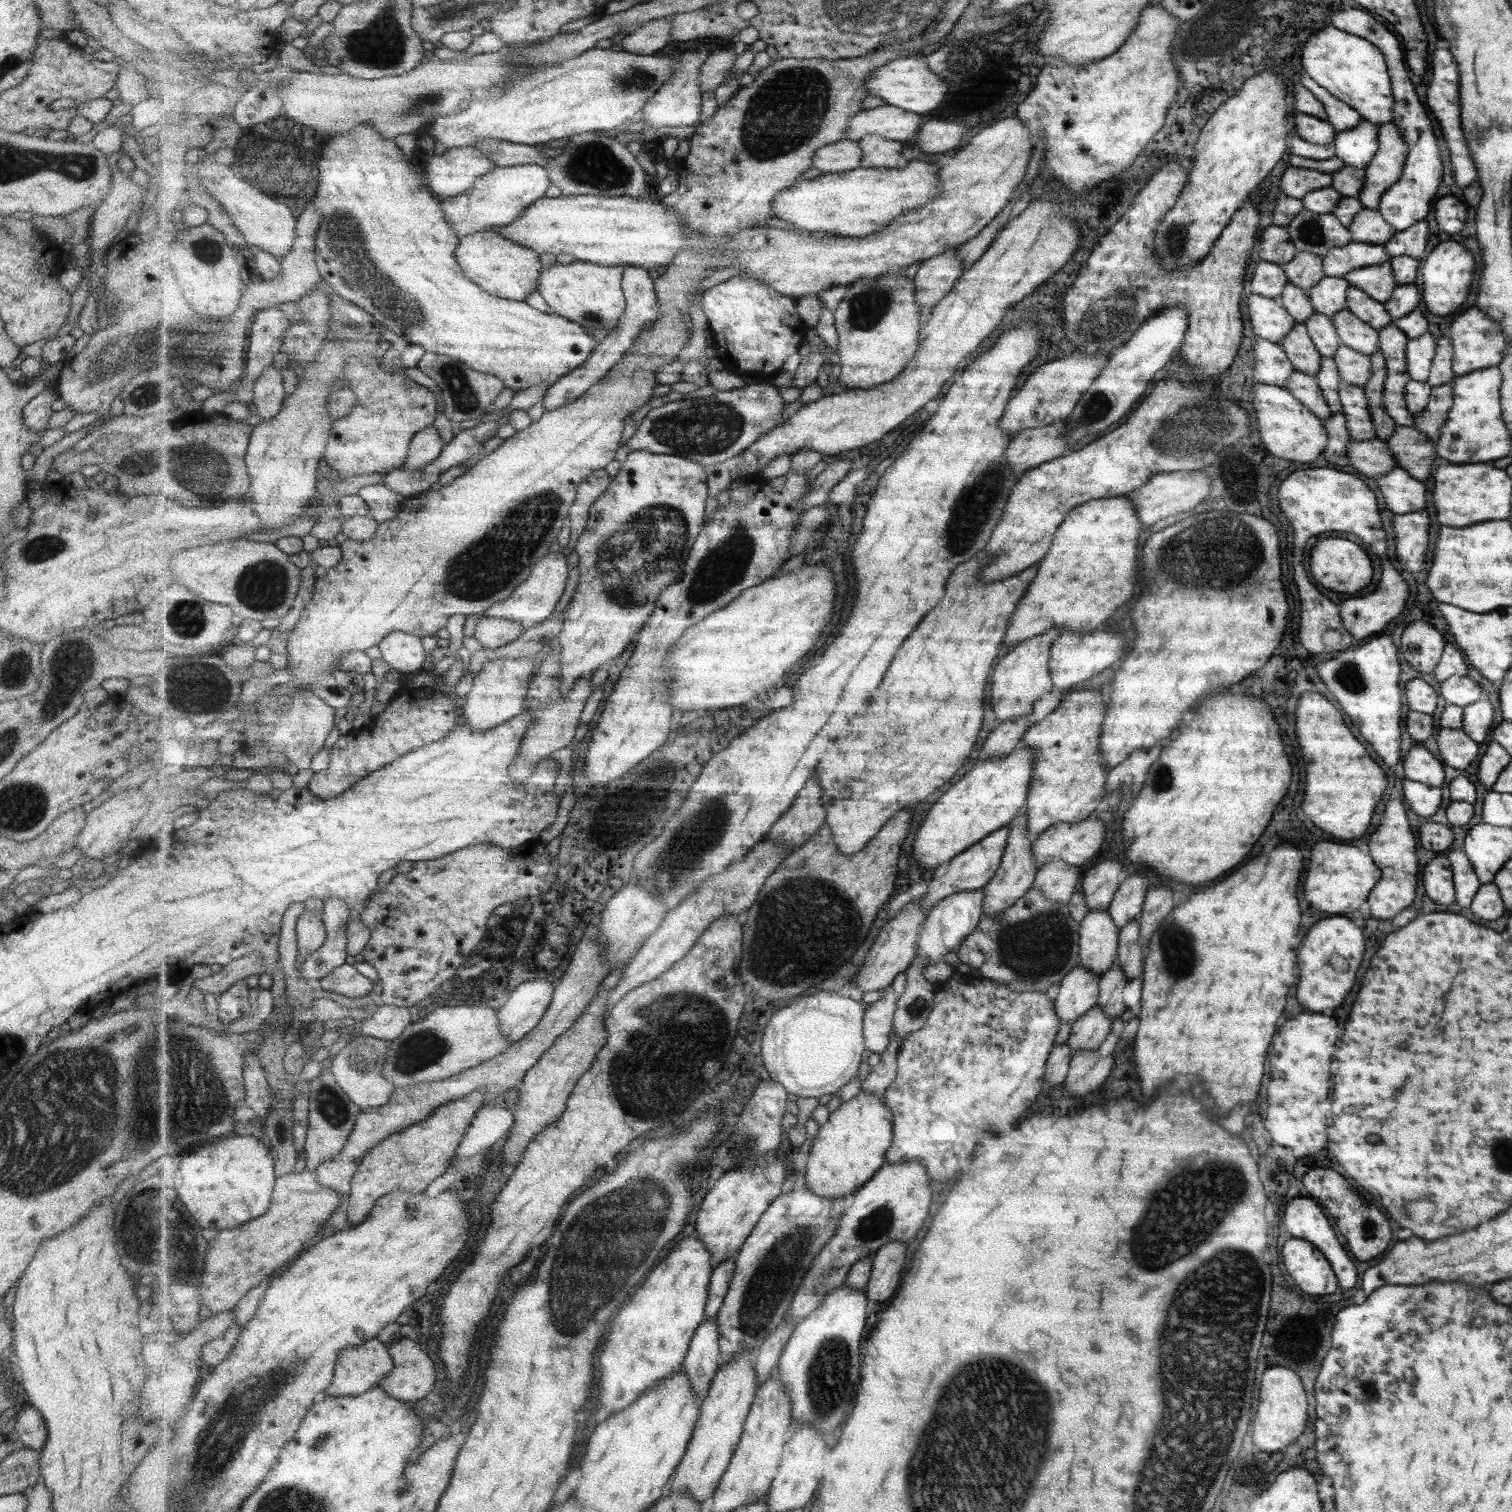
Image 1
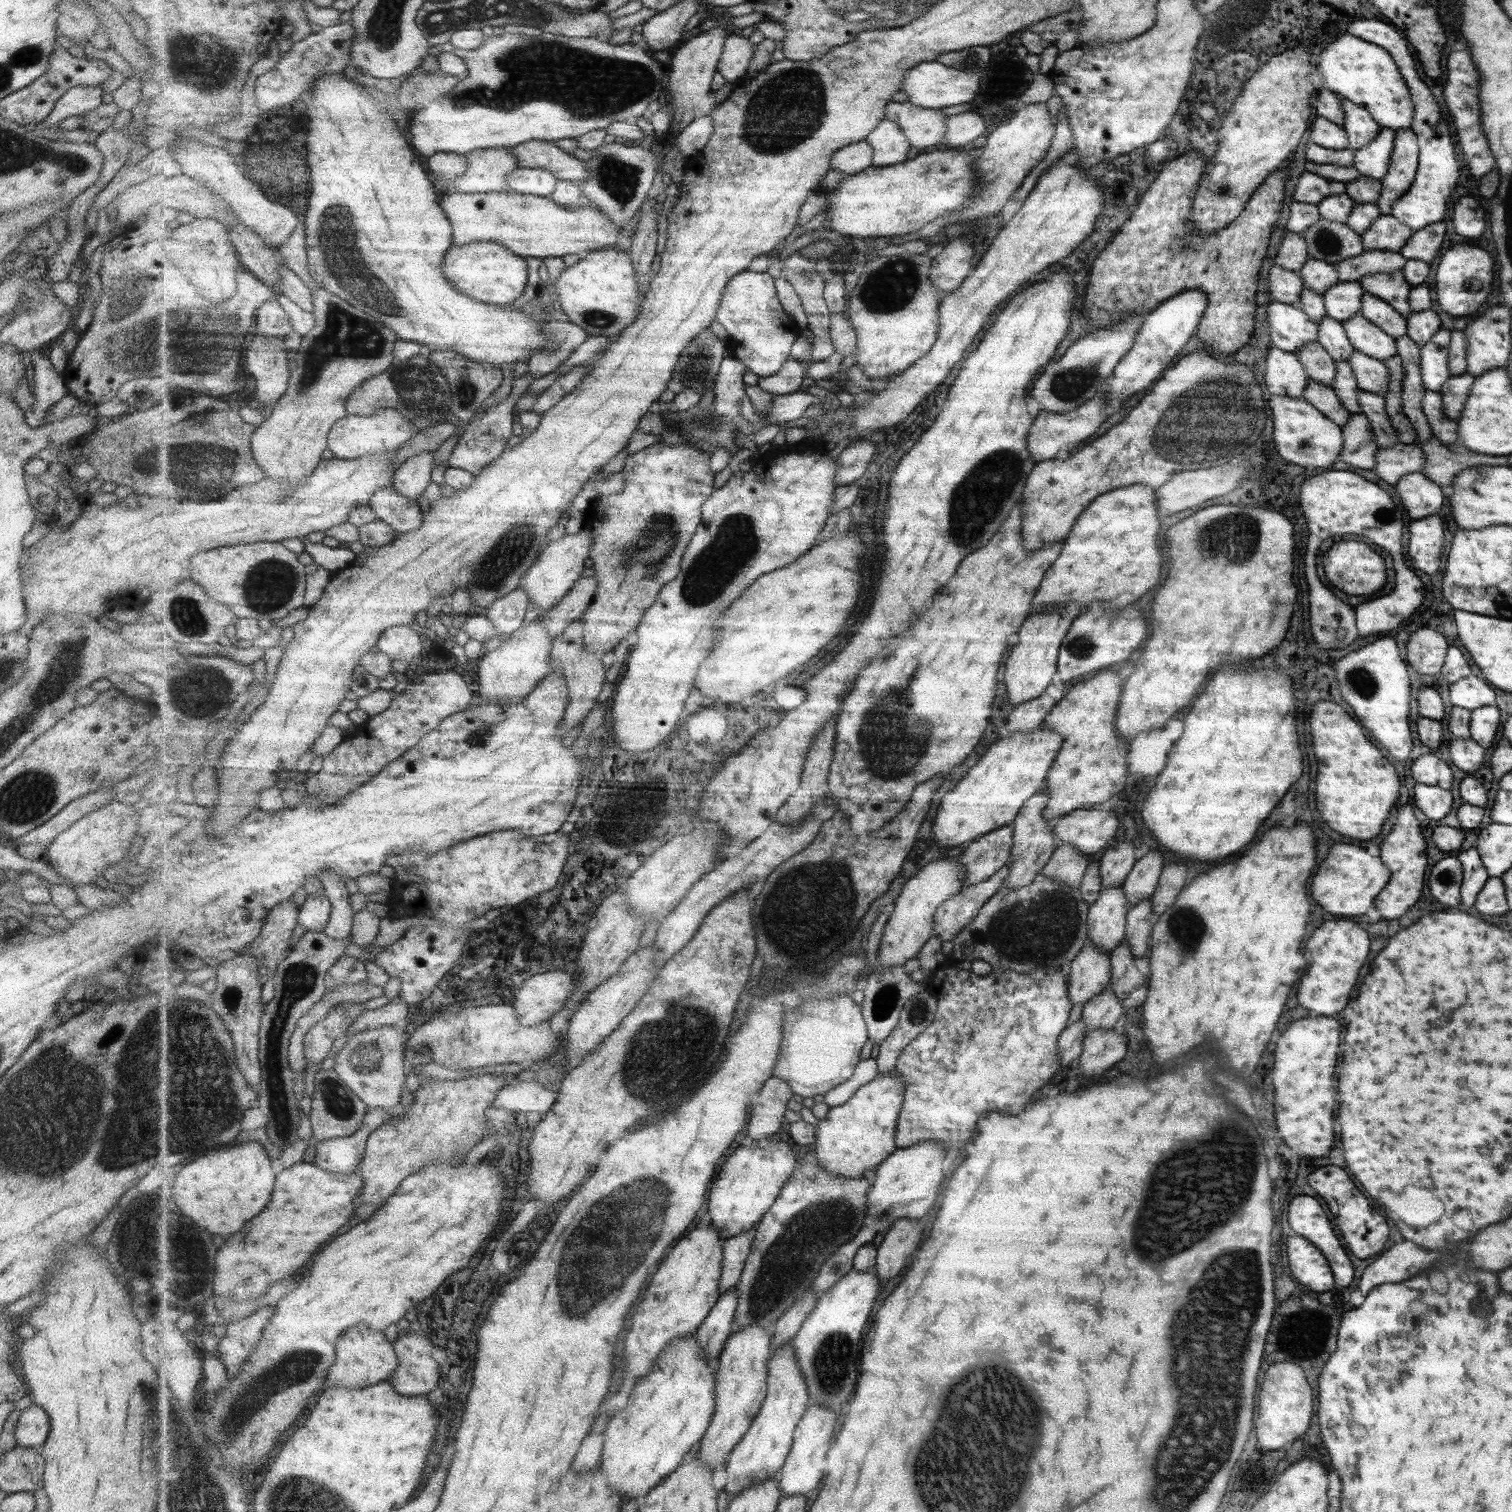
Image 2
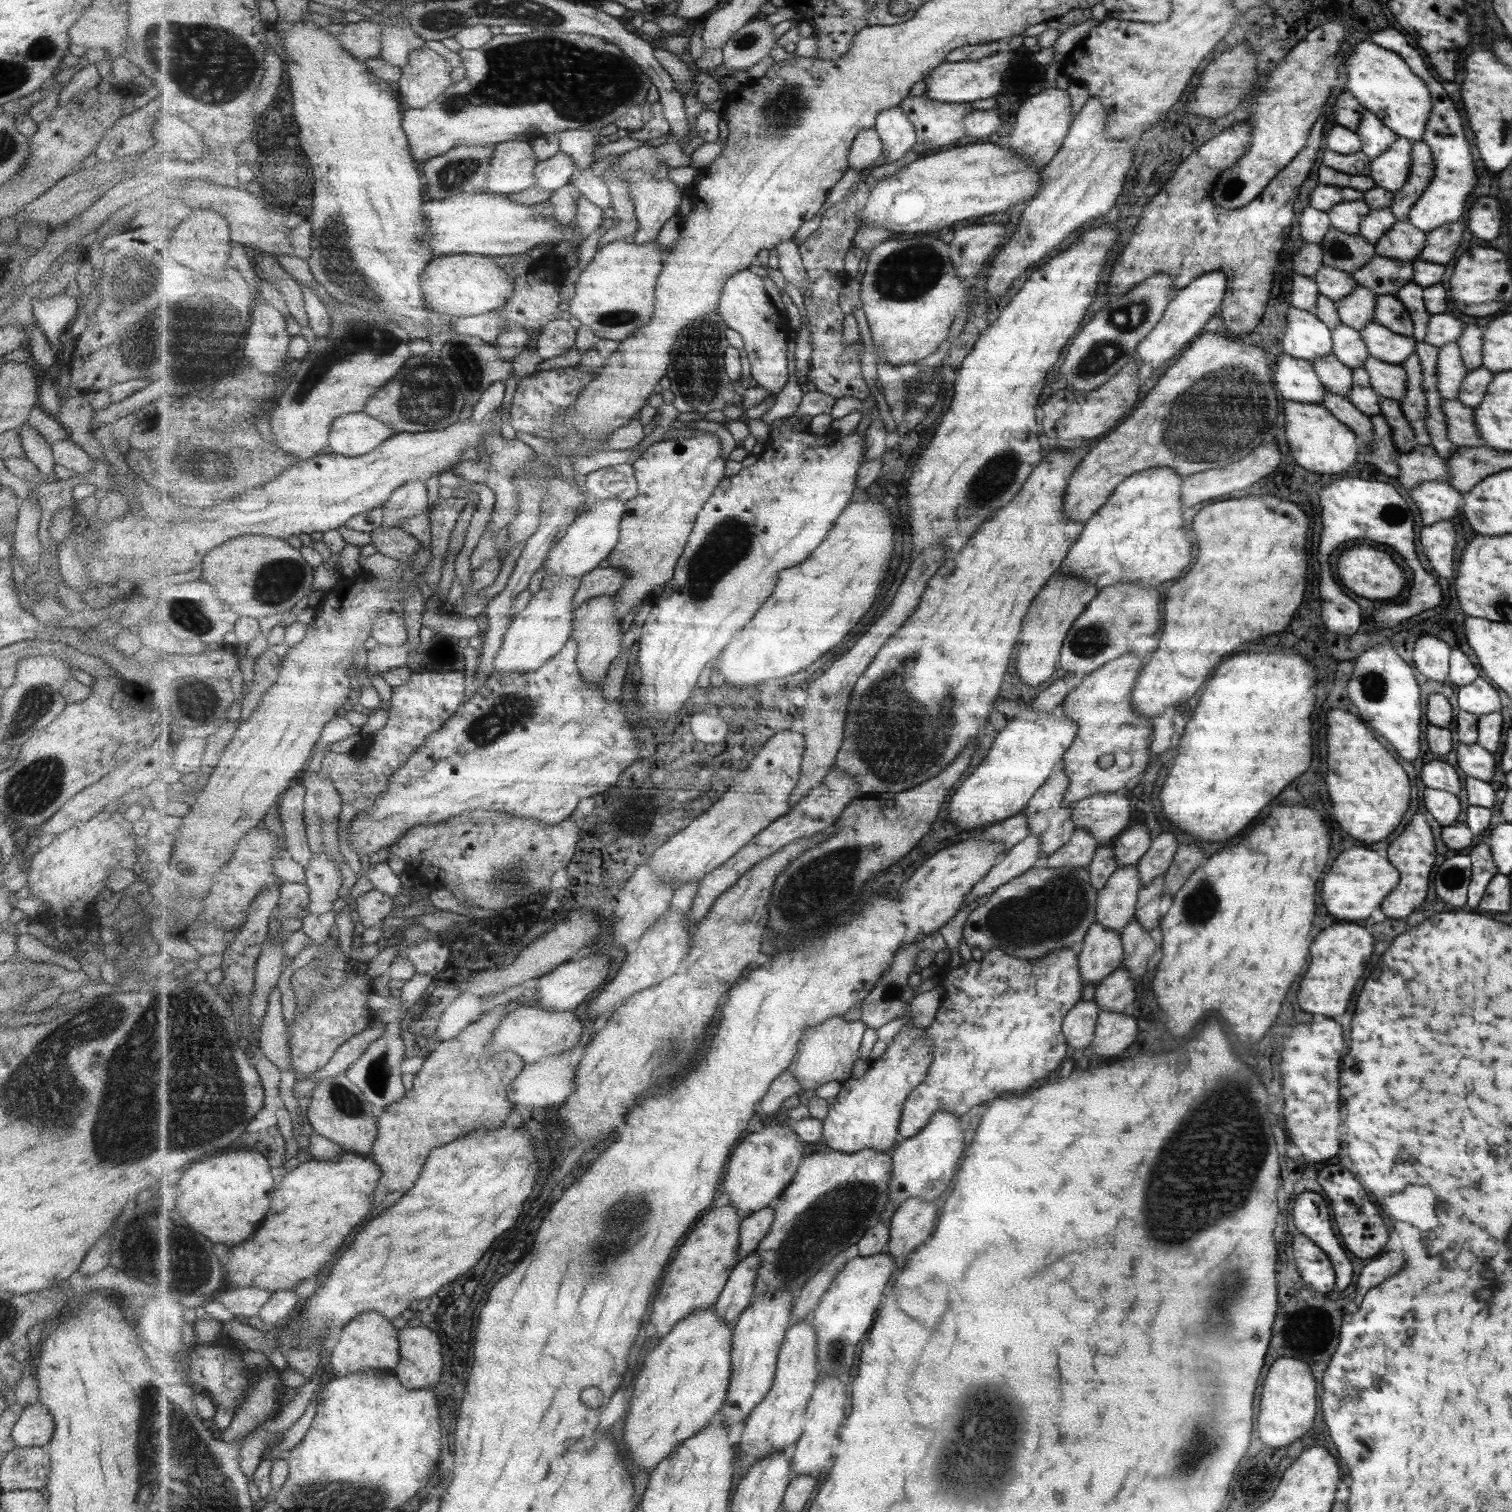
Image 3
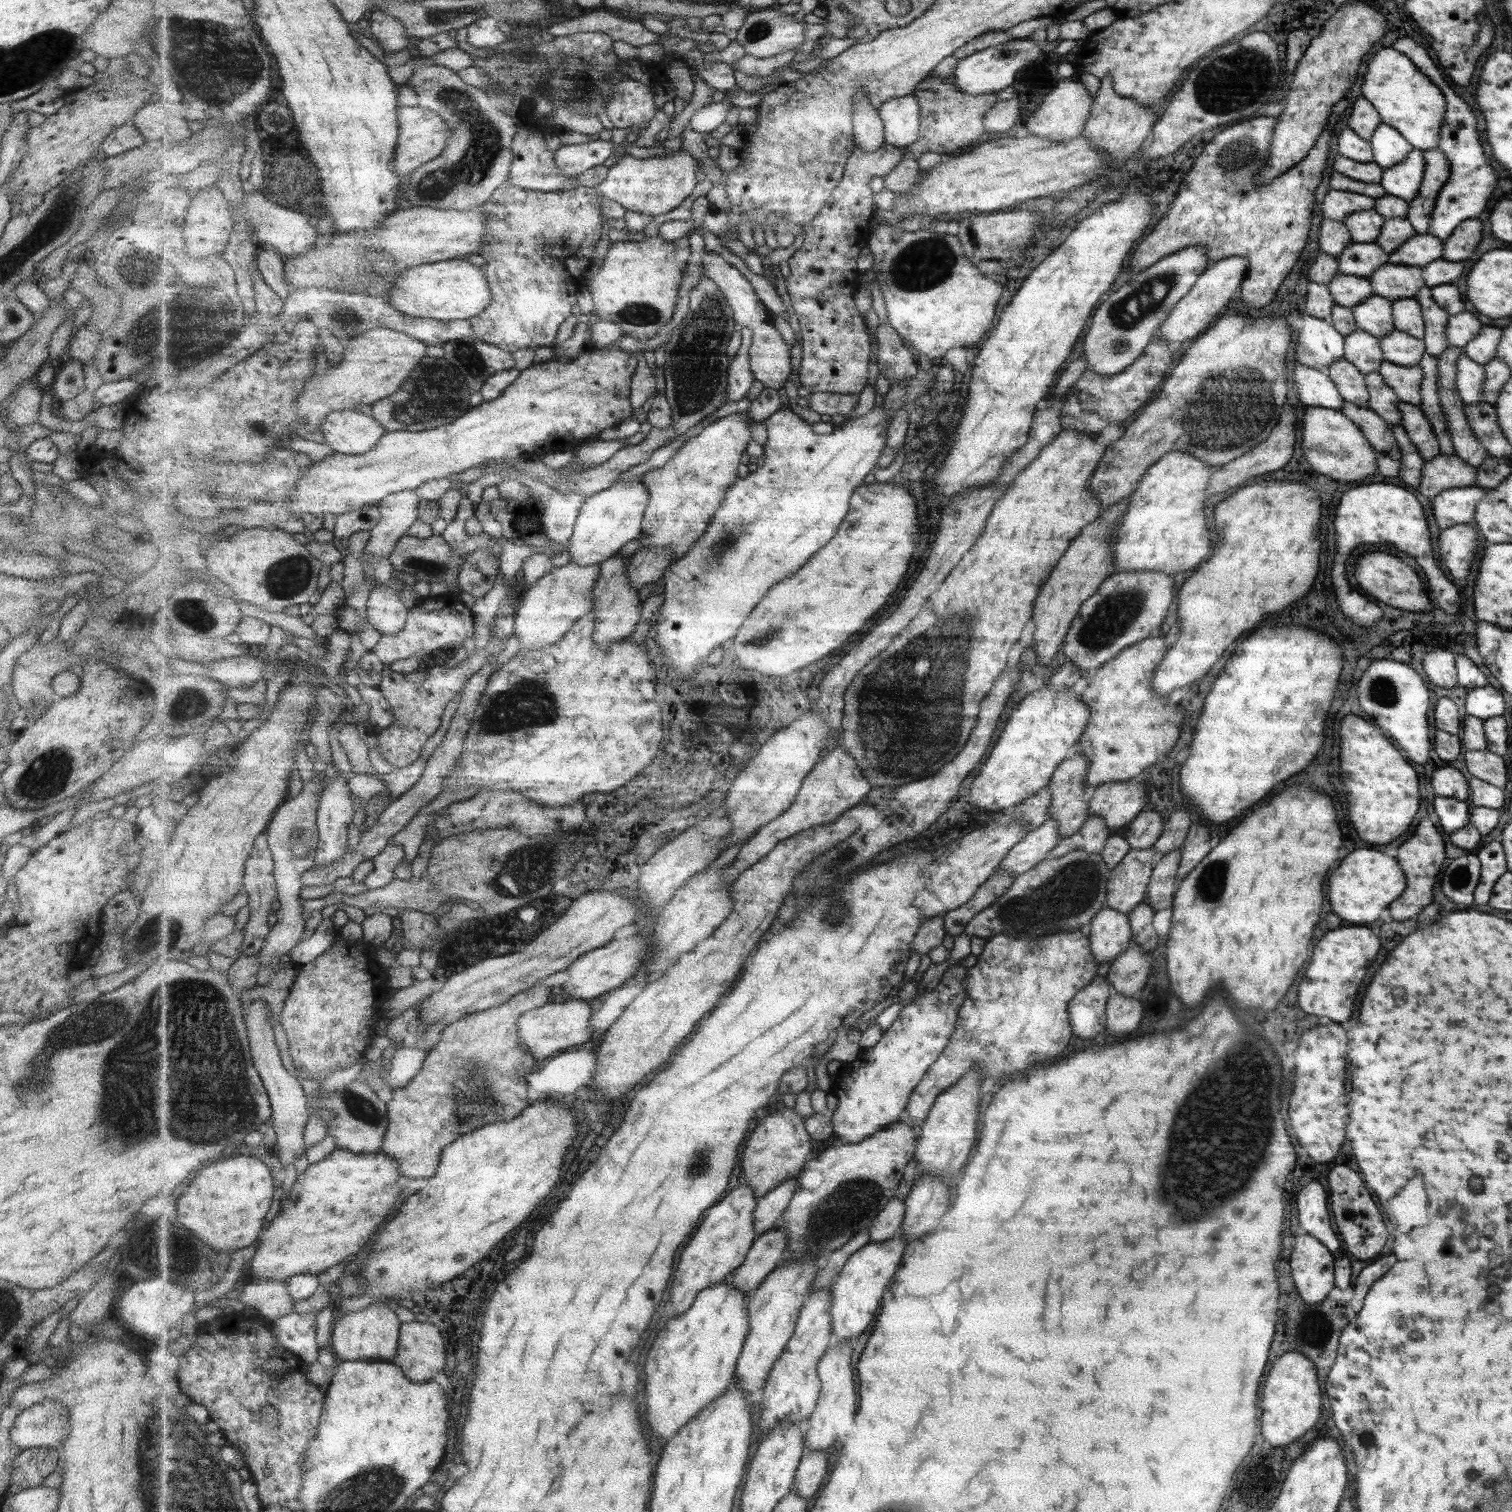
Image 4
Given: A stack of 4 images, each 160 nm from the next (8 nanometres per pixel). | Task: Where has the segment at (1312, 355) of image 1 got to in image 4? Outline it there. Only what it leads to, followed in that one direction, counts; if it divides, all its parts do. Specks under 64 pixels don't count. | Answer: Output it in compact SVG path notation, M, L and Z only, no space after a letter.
M1340 358L1326 370L1345 402L1368 408L1368 388L1365 375L1352 363Z

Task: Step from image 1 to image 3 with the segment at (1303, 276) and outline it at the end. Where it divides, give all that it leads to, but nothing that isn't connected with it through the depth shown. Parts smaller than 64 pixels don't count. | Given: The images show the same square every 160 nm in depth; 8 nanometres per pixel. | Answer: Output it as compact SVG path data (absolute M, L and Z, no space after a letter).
M1322 266L1313 276L1313 280L1317 285L1318 294L1326 296L1334 303L1354 292L1354 288L1358 286L1350 273L1329 266Z

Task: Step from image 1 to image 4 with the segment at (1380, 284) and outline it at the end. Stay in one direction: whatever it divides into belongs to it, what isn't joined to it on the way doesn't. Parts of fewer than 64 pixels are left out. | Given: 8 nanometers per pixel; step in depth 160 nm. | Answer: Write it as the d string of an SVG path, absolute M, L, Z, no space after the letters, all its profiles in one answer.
M1425 285L1418 290L1418 294L1414 294L1413 299L1420 304L1423 310L1426 330L1423 332L1422 341L1426 345L1425 353L1439 356L1442 350L1447 350L1450 346L1447 336L1445 336L1449 315L1437 306L1431 296L1431 289Z

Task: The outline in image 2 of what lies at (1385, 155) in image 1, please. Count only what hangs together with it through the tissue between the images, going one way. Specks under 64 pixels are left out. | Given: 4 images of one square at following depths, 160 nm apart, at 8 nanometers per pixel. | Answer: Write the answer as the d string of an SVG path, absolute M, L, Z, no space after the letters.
M1410 128L1394 131L1393 148L1385 176L1379 181L1381 193L1375 204L1381 215L1391 215L1392 206L1407 193L1418 170L1419 146L1417 135Z

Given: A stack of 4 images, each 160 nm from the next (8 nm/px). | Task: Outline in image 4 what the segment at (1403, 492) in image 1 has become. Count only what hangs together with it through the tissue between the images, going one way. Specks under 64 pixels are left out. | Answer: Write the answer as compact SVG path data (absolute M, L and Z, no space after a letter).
M1477 486L1448 488L1431 498L1437 527L1441 530L1456 525L1472 524L1477 503L1485 496L1486 491Z

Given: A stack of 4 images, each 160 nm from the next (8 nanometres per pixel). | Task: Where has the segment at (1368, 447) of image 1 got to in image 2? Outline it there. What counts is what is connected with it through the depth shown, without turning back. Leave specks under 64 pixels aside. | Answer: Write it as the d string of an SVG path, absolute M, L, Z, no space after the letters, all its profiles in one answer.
M1415 443L1392 444L1376 452L1374 473L1387 484L1395 486L1399 479L1410 472L1421 472L1424 467L1424 454Z

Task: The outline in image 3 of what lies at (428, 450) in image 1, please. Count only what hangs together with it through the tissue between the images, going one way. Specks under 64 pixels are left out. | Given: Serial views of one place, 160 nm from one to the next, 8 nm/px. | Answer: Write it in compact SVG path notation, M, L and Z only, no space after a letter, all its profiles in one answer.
M416 480L398 488L384 503L385 529L399 527L403 520L424 514L429 508L429 496L425 482Z

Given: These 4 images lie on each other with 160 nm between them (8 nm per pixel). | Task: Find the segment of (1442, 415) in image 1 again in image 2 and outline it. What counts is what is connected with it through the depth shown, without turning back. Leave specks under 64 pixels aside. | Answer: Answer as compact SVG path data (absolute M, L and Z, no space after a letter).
M1465 372L1459 376L1450 376L1440 388L1444 414L1450 419L1458 420L1461 416L1467 395L1476 377Z

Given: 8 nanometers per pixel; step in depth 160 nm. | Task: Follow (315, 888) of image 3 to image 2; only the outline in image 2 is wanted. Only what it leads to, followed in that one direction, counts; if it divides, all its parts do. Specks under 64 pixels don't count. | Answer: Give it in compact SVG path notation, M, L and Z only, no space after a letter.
M323 888L304 898L298 921L307 931L321 932L329 924L331 913L332 902Z

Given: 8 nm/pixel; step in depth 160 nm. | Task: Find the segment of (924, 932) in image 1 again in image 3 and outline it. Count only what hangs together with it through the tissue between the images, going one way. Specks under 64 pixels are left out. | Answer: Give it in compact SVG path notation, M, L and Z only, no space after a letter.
M1027 835L1017 844L1010 846L994 863L989 872L974 885L972 892L964 898L964 906L974 900L981 900L990 895L998 886L1009 882L1009 879L1023 874L1031 867L1042 862L1041 839L1035 835Z

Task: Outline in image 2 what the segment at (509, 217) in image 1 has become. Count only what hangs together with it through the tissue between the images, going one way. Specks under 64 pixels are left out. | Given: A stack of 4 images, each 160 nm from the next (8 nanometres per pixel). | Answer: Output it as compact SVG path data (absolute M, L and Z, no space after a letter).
M519 167L510 176L507 176L509 192L542 197L552 196L559 182L550 170L542 168Z

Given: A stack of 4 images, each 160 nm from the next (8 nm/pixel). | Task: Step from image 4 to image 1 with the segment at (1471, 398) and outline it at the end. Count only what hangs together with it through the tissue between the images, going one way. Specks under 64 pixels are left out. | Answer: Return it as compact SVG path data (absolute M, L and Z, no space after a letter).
M1423 334L1406 345L1406 362L1410 380L1426 382L1434 359L1437 340L1431 334Z

